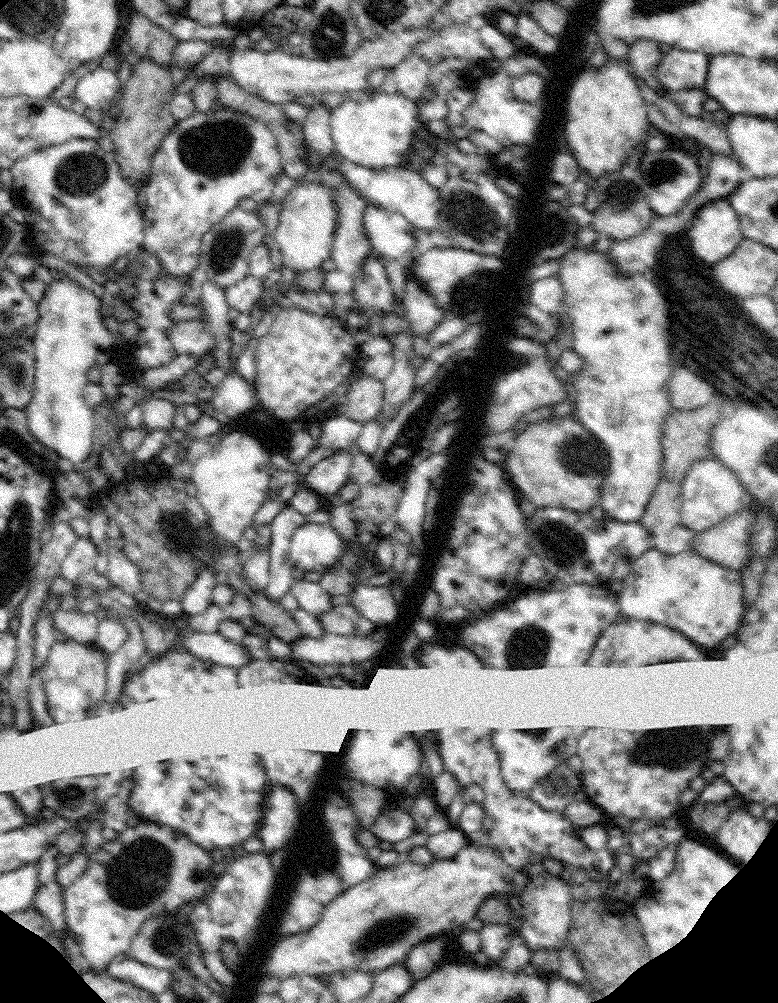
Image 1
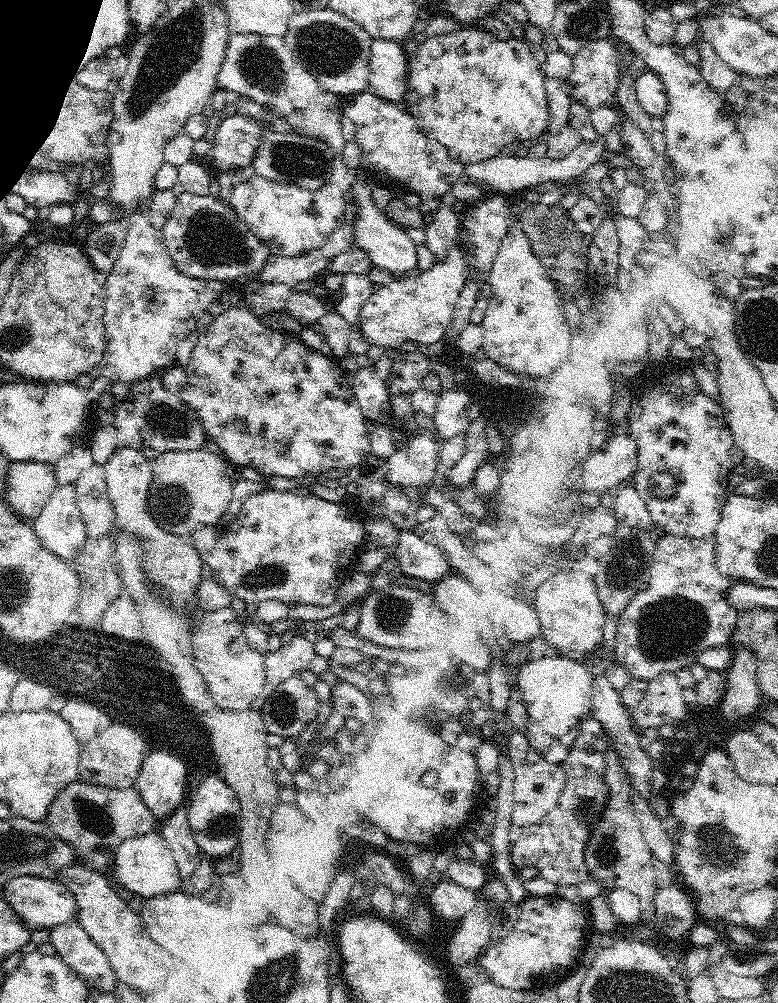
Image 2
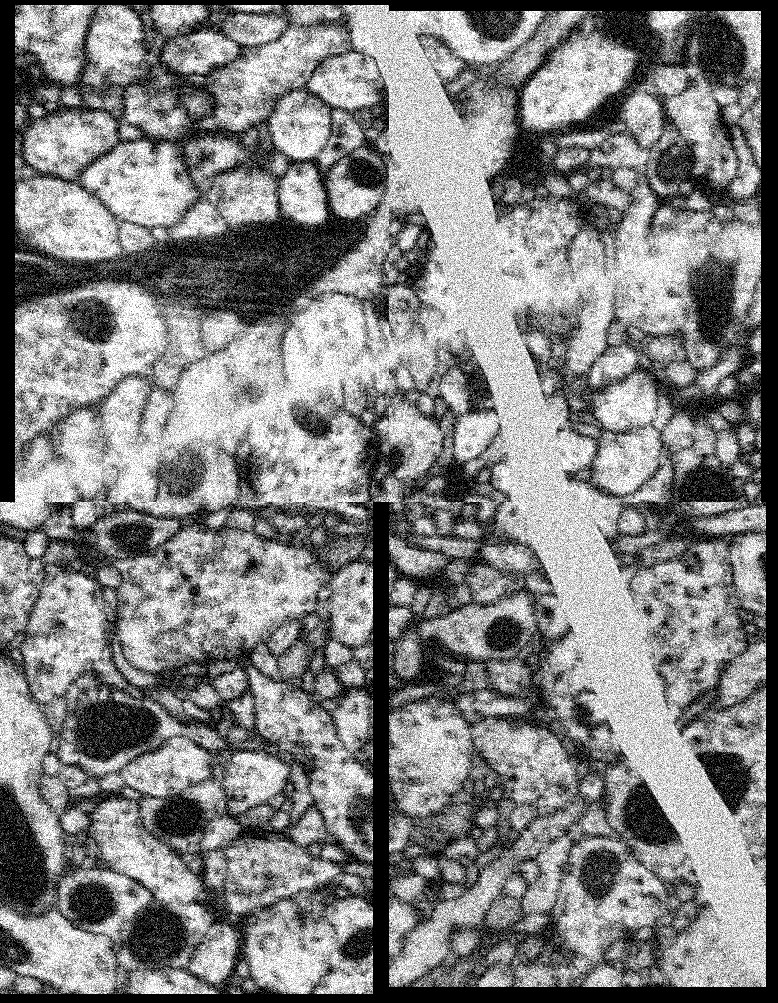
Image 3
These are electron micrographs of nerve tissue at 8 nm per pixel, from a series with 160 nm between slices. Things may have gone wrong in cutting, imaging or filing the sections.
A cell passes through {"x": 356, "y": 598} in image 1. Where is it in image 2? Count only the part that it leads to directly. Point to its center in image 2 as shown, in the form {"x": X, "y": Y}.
{"x": 355, "y": 290}

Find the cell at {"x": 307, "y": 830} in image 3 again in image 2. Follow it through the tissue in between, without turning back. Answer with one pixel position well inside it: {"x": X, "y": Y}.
{"x": 440, "y": 233}

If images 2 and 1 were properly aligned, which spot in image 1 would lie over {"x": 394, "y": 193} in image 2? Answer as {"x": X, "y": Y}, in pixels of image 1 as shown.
{"x": 304, "y": 662}

